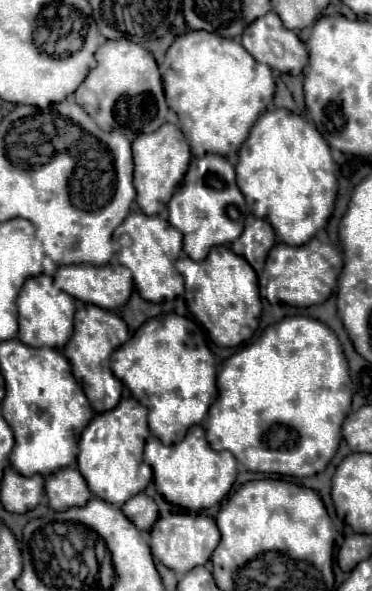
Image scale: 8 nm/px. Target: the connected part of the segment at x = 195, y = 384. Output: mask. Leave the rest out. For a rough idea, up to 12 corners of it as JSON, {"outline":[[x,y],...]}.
{"outline":[[147,320],[111,370],[177,444],[217,398],[195,324]]}

